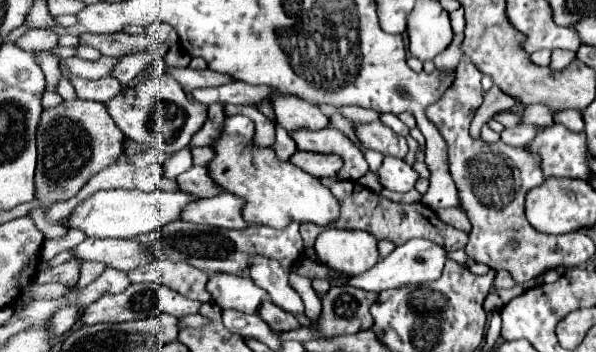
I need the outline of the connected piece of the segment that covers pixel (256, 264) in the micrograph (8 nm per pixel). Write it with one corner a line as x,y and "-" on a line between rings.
253,256
253,260
247,266
247,274
259,288
263,288
269,294
271,302
275,302
291,314
303,312
301,296
289,286
289,274
281,268
277,260

